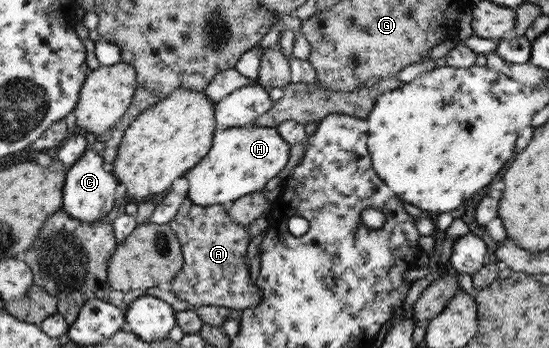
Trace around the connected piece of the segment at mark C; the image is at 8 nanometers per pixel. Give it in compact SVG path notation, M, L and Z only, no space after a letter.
M87 149L77 163L68 169L61 209L69 213L70 217L85 223L104 219L114 207L114 189L118 185L118 179L114 178L112 171L108 171L108 167L100 151Z

